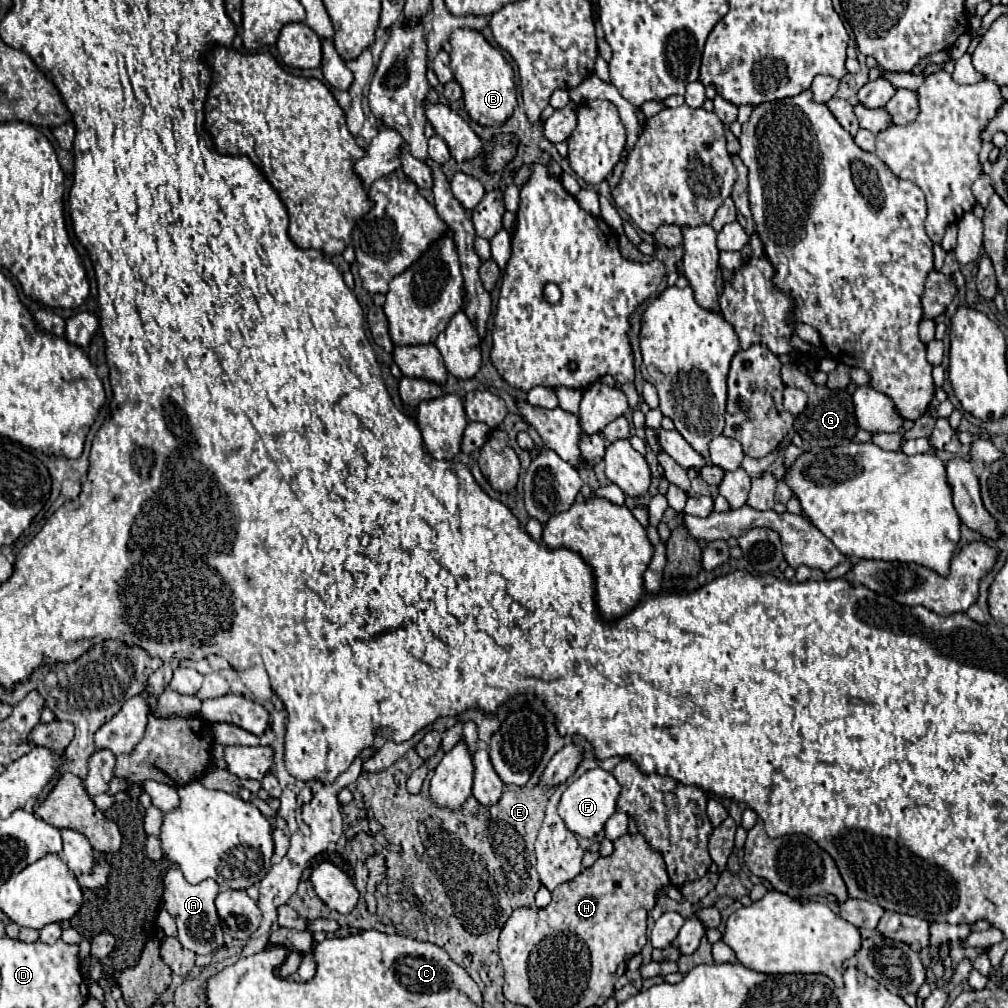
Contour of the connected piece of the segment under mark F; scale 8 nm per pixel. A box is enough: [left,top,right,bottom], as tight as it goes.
[558,767,620,839]

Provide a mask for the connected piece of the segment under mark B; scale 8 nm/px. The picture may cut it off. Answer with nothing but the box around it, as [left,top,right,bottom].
[450,29,516,127]

